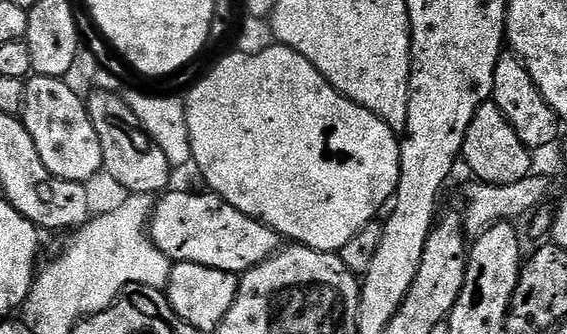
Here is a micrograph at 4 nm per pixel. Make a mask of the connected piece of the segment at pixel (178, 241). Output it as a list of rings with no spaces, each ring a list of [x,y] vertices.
[[[168,190],[156,202],[149,228],[151,240],[167,259],[209,265],[209,269],[225,269],[242,276],[244,271],[261,265],[281,249],[281,236],[272,227],[241,213],[241,209],[233,209],[220,195],[194,195],[191,191],[175,190]]]

